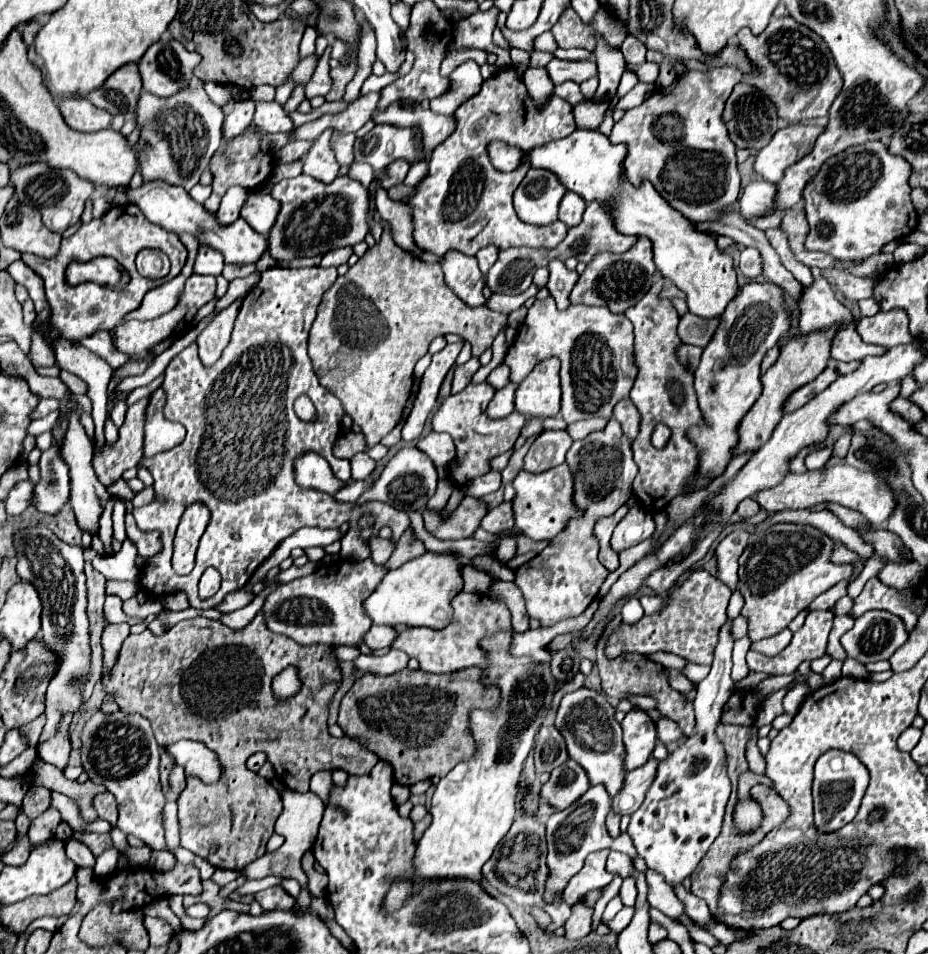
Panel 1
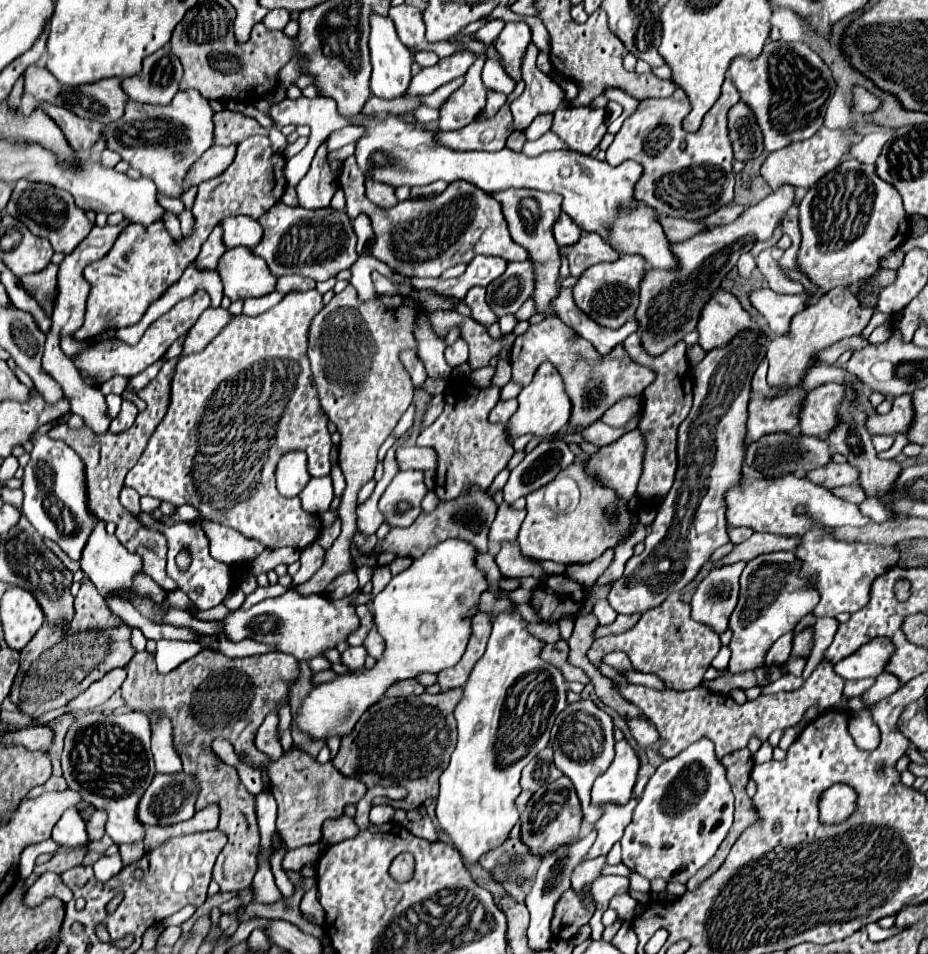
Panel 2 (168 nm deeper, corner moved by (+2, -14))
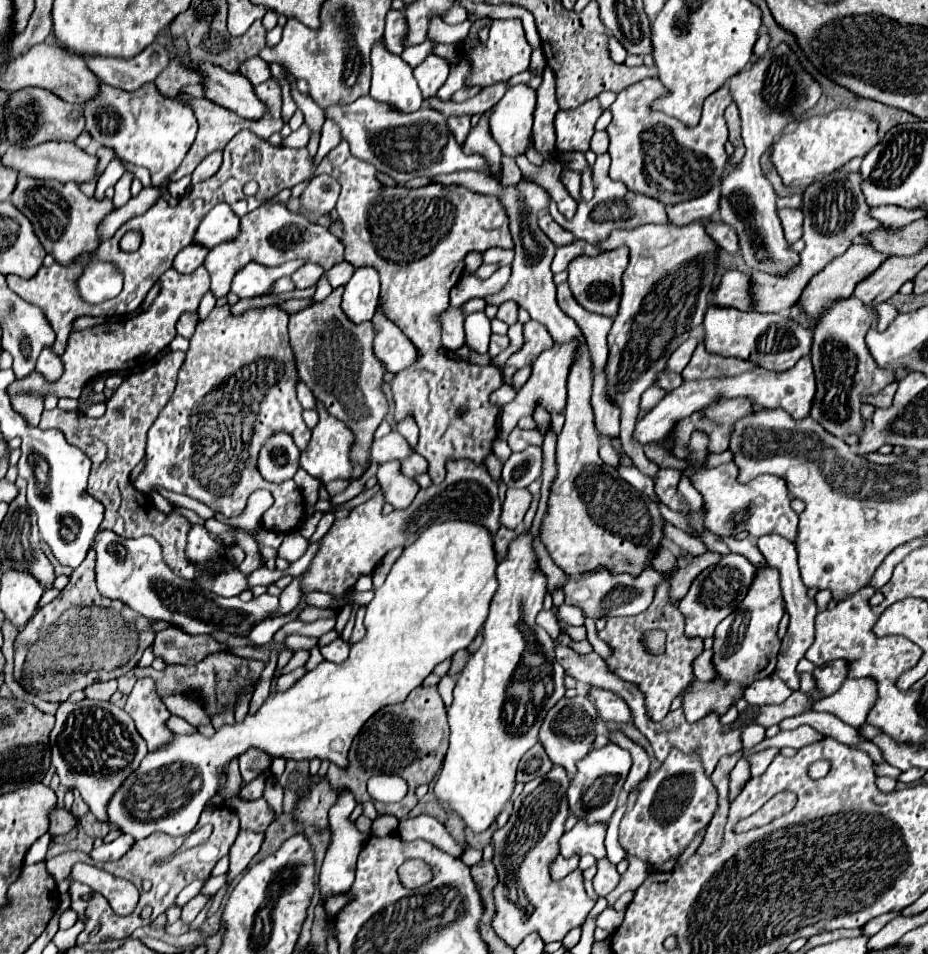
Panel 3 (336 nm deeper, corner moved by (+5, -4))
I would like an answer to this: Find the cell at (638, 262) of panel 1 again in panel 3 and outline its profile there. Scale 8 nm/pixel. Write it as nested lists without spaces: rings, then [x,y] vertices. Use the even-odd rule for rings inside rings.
[[[621,246],[609,252],[601,252],[599,256],[577,256],[571,260],[567,272],[569,272],[569,288],[575,296],[575,300],[589,312],[603,314],[603,316],[617,316],[619,298],[621,298],[621,276],[629,264],[629,248]]]

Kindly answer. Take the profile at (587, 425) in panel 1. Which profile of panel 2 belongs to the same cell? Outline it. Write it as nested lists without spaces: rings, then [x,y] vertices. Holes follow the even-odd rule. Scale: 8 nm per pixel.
[[[636,414],[636,418],[632,418],[632,420],[630,420],[626,426],[622,426],[622,428],[612,428],[612,426],[606,426],[604,422],[594,422],[592,426],[588,426],[588,428],[582,432],[582,436],[584,436],[588,442],[592,442],[592,444],[608,446],[608,444],[616,442],[618,438],[622,438],[626,432],[634,430],[634,428],[638,426],[640,418],[642,418],[642,414]]]

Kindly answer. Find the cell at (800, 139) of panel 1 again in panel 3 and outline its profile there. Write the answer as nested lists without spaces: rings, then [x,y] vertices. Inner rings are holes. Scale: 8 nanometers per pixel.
[[[833,110],[825,116],[811,116],[797,122],[795,128],[787,130],[771,150],[771,162],[781,176],[783,184],[808,187],[813,178],[825,176],[843,164],[847,164],[855,156],[865,156],[869,148],[879,142],[877,138],[877,122],[871,120],[863,112],[855,110]]]

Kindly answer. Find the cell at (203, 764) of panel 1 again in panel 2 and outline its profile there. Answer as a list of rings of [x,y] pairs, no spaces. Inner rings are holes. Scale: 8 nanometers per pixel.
[[[158,714],[158,722],[152,724],[152,756],[156,772],[176,774],[182,770],[182,760],[172,740],[172,724],[166,714]]]

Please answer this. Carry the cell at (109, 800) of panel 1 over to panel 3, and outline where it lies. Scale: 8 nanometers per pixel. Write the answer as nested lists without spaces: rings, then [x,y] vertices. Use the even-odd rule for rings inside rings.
[[[53,808],[49,818],[51,818],[51,826],[49,826],[51,836],[67,834],[77,826],[77,818],[69,810],[63,810],[63,808]]]

